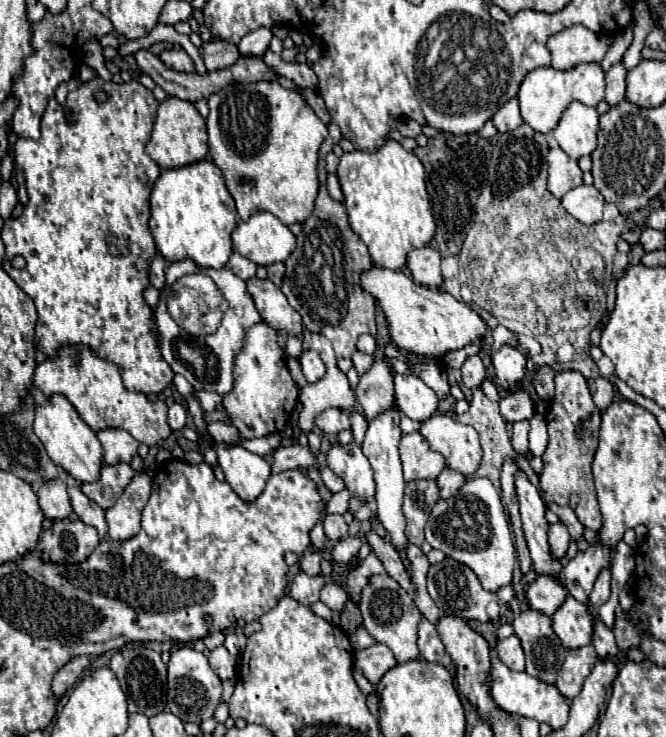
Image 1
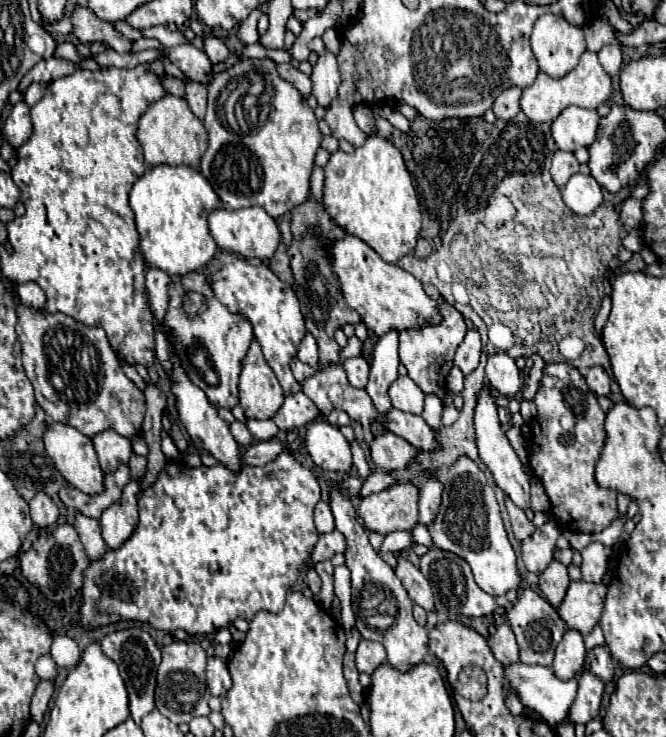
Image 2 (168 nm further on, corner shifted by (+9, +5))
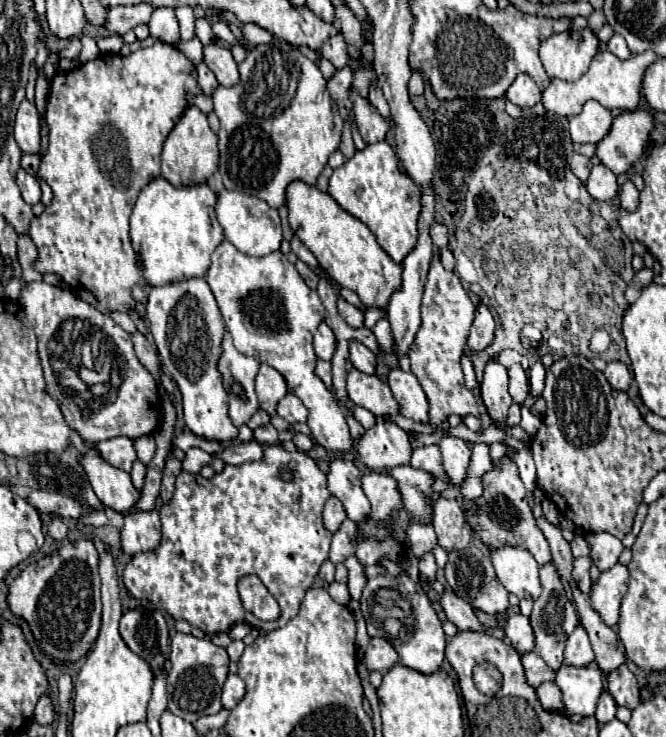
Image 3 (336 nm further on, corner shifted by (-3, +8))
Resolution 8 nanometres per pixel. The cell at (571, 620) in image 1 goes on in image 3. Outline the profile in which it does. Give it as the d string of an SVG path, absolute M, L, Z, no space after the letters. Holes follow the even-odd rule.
M618 562L616 566L600 574L600 580L592 586L590 592L594 610L598 610L602 620L612 628L620 618L620 604L628 588L626 584L628 584L628 568Z

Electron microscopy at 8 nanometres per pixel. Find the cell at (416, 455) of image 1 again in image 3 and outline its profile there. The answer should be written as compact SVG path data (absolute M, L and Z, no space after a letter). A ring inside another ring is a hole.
M390 420L378 422L360 436L356 444L358 458L372 470L396 468L410 462L412 448L408 432Z

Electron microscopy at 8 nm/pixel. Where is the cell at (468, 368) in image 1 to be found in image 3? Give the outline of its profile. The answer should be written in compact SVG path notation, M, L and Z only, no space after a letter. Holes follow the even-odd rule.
M478 302L476 316L470 326L470 334L468 334L466 344L470 350L484 350L492 342L492 338L494 338L494 318L492 318L488 306Z

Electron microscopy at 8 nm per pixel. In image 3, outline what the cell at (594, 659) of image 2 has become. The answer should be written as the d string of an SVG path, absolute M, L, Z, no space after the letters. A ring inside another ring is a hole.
M620 666L620 670L608 674L608 690L618 702L618 706L626 706L628 710L634 710L636 706L642 704L640 686L636 682L636 676L628 670L628 666Z

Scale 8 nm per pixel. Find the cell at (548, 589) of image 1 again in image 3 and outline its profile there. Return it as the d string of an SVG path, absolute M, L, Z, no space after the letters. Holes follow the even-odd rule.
M590 556L574 560L574 572L572 572L572 576L578 582L580 590L584 590L584 594L588 594L590 586L592 586L592 582L590 582L590 566L592 566L592 558Z

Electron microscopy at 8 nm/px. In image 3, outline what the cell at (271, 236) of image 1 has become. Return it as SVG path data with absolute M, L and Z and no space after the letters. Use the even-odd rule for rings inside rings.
M224 188L218 192L216 216L218 216L218 222L224 230L224 238L228 242L232 242L240 252L244 252L248 256L266 256L266 254L280 248L280 242L282 242L280 216L264 200Z

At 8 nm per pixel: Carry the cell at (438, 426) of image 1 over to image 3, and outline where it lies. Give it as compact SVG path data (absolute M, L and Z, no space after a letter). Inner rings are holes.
M356 368L348 374L348 396L354 404L368 408L372 414L398 414L396 398L392 396L388 384L378 376L358 372Z

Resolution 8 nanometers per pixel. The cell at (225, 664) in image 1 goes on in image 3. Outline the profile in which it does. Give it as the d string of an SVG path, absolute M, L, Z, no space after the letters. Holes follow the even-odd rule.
M230 674L222 688L222 708L232 710L244 698L244 694L246 694L246 690L244 690L242 678L238 674Z

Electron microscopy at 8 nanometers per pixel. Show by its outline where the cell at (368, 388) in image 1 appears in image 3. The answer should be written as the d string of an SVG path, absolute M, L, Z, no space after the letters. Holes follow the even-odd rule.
M350 340L348 348L350 348L350 362L354 364L354 368L364 374L374 374L376 356L360 340Z

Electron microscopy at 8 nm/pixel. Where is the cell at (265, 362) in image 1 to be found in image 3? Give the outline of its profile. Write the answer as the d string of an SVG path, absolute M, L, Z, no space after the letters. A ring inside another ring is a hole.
M260 364L260 370L256 374L256 394L258 394L262 408L274 414L276 402L280 402L280 398L284 398L286 392L288 388L286 388L282 374L268 364Z

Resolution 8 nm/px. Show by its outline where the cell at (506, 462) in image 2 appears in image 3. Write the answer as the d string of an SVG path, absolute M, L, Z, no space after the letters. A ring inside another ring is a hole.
M490 360L484 368L484 380L480 384L482 400L488 406L490 418L496 426L506 428L506 414L512 404L512 398L508 394L508 370L498 360Z

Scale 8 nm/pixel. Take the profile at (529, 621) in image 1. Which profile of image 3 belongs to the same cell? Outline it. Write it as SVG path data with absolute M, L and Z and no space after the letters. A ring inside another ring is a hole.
M548 562L548 564L540 566L540 582L542 582L542 594L534 602L534 610L530 614L530 622L532 622L532 628L536 632L536 648L534 648L534 652L540 654L550 668L558 670L562 666L562 662L564 662L566 638L578 626L578 614L576 614L572 602L566 596L562 578L560 578L554 562Z

